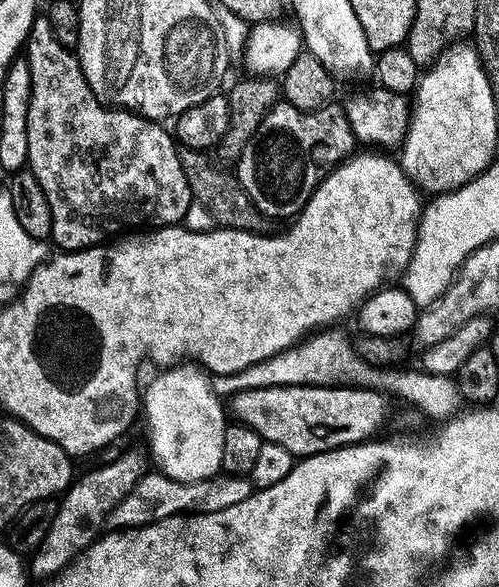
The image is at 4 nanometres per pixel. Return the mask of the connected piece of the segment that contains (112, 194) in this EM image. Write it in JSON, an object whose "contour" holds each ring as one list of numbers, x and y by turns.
{"contour":[[40,16,35,20,35,27,27,38,25,57,29,64,29,72,33,72,33,100,29,104,29,160,27,165,31,174,37,176,37,184,41,184,41,188,49,200,49,208,53,208,51,238,59,245,58,249,63,252,89,250,93,246,104,245,108,240,114,239,124,232,139,232,144,228,166,228,183,224,193,199,185,170,181,164,181,150,172,131,166,125,150,122,148,118,142,118,139,114,131,114,127,110,112,108,99,102,93,88,89,88,89,80,85,80,85,72,81,68,78,57,72,51,66,50,57,40,57,36,53,36,53,28,45,16]]}

